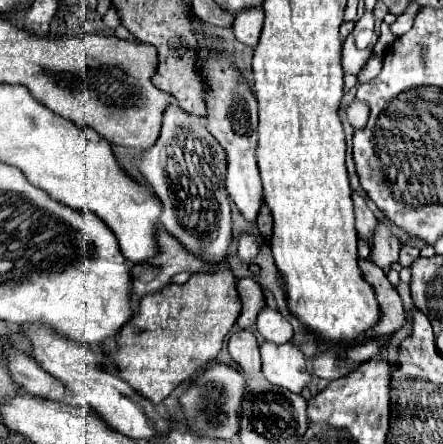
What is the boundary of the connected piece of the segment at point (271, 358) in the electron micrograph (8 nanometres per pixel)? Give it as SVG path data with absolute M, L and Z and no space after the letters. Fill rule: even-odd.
M262 343L262 375L274 383L276 387L288 389L292 393L302 393L310 387L312 375L306 371L304 353L294 347L292 343L276 345L276 343Z

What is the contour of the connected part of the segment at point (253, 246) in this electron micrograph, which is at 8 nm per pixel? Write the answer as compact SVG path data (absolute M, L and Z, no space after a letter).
M242 231L242 233L238 235L238 241L236 241L236 257L238 257L240 261L250 263L250 261L258 255L258 251L260 251L258 237L254 237L254 235L248 233L248 231Z

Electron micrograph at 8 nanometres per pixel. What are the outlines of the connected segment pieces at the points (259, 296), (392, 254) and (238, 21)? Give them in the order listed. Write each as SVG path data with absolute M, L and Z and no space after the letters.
M238 279L238 293L242 299L242 313L238 317L240 329L252 329L258 317L258 311L266 307L266 297L262 287L254 279Z
M378 223L372 243L372 263L382 269L390 269L400 257L400 247L402 245L392 235L392 231L384 223Z
M262 7L240 11L234 19L234 35L240 43L248 47L258 45L258 35L262 31Z

